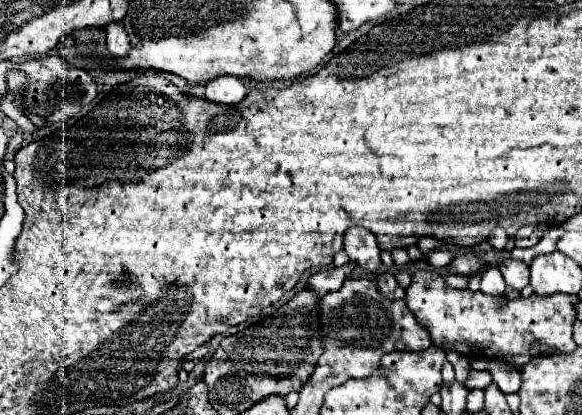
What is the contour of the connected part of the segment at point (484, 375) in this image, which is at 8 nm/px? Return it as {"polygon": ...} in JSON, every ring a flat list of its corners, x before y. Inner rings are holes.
{"polygon":[[471,371,469,373,469,377,467,377,467,381,465,381,465,387,471,387,471,389,483,389,483,387,487,387,491,383,491,375,487,373,487,371]]}

